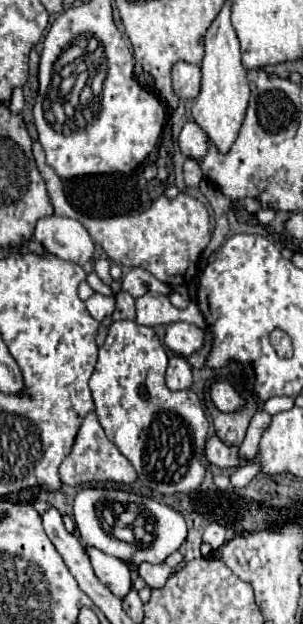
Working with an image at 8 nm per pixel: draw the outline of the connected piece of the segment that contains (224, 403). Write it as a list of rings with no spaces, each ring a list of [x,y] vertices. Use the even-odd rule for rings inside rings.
[[[216,381],[210,389],[210,397],[216,403],[216,407],[224,413],[238,411],[238,409],[244,407],[242,397],[236,393],[236,389],[228,381]]]

